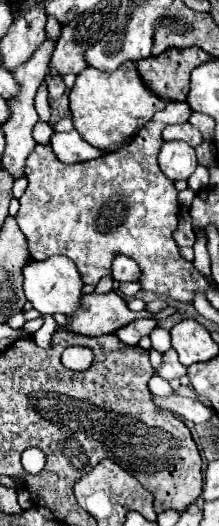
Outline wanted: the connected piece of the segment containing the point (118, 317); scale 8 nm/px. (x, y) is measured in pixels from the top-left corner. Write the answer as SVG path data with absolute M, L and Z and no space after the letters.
M114 290L108 294L88 294L80 298L80 308L70 314L70 322L66 326L68 332L82 334L82 336L104 336L116 332L116 328L122 328L130 320L138 318L154 318L160 321L177 311L174 307L167 307L158 314L148 312L132 312L126 306L126 300L116 294Z

